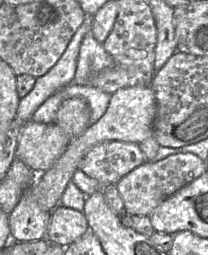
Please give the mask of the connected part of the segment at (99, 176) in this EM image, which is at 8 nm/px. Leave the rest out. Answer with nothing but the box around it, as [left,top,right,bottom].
[78,141,146,186]

